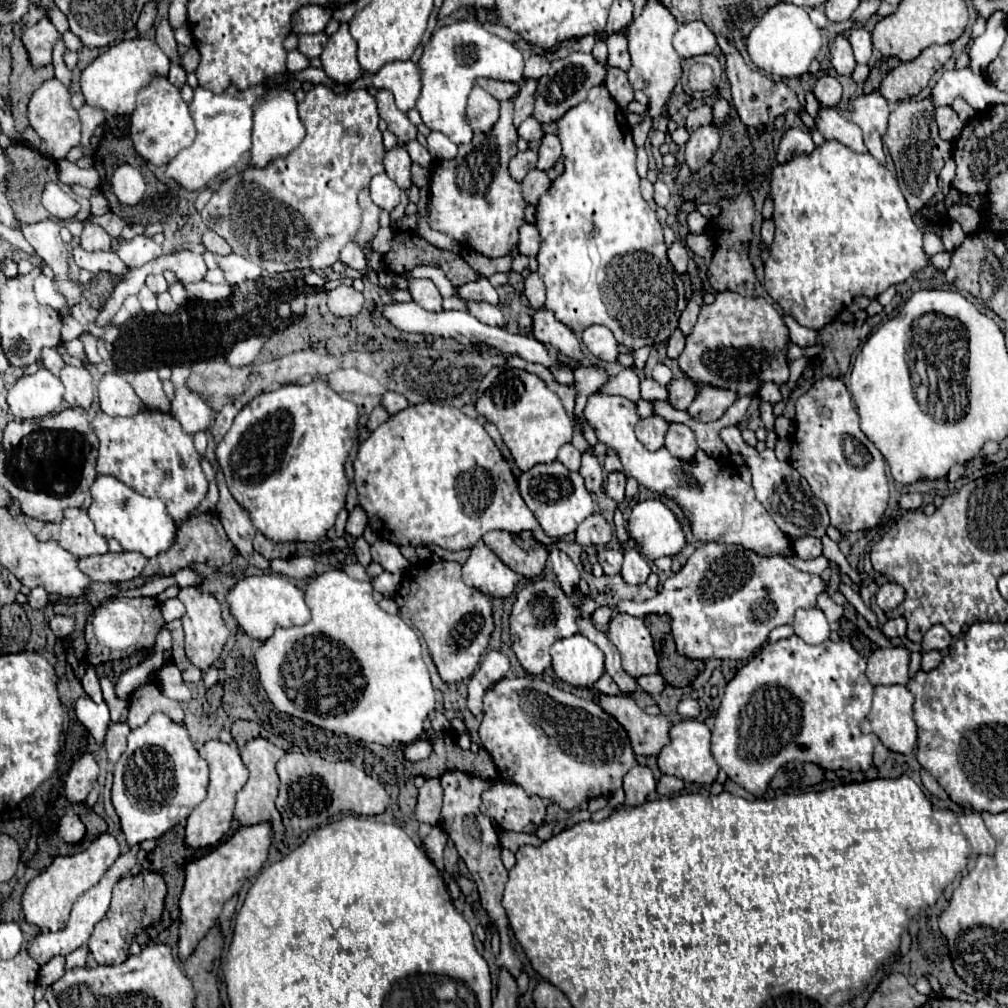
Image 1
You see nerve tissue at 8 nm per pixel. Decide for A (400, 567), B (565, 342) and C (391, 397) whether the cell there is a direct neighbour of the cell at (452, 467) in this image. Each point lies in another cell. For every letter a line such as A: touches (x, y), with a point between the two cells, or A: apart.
A: touches (389, 542)
B: apart
C: touches (400, 410)

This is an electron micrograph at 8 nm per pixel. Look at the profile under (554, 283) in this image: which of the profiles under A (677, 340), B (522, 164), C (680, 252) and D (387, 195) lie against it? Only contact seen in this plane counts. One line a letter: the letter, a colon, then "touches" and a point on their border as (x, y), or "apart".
A: touches (670, 335)
B: apart
C: touches (671, 263)
D: apart

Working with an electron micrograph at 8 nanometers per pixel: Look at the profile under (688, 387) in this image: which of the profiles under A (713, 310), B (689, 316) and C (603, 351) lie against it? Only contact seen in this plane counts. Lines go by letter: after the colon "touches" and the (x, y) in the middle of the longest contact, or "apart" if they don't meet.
A: touches (690, 378)
B: apart
C: apart

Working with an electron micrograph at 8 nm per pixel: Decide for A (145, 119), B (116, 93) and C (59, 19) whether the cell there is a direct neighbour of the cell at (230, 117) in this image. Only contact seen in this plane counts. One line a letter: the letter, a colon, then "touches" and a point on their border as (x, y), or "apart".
A: touches (194, 137)
B: apart
C: apart

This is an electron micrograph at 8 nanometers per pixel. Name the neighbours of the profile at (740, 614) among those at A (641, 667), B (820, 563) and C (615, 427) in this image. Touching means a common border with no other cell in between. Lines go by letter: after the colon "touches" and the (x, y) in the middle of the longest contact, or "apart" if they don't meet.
A: touches (629, 614)
B: touches (799, 568)
C: touches (744, 548)

